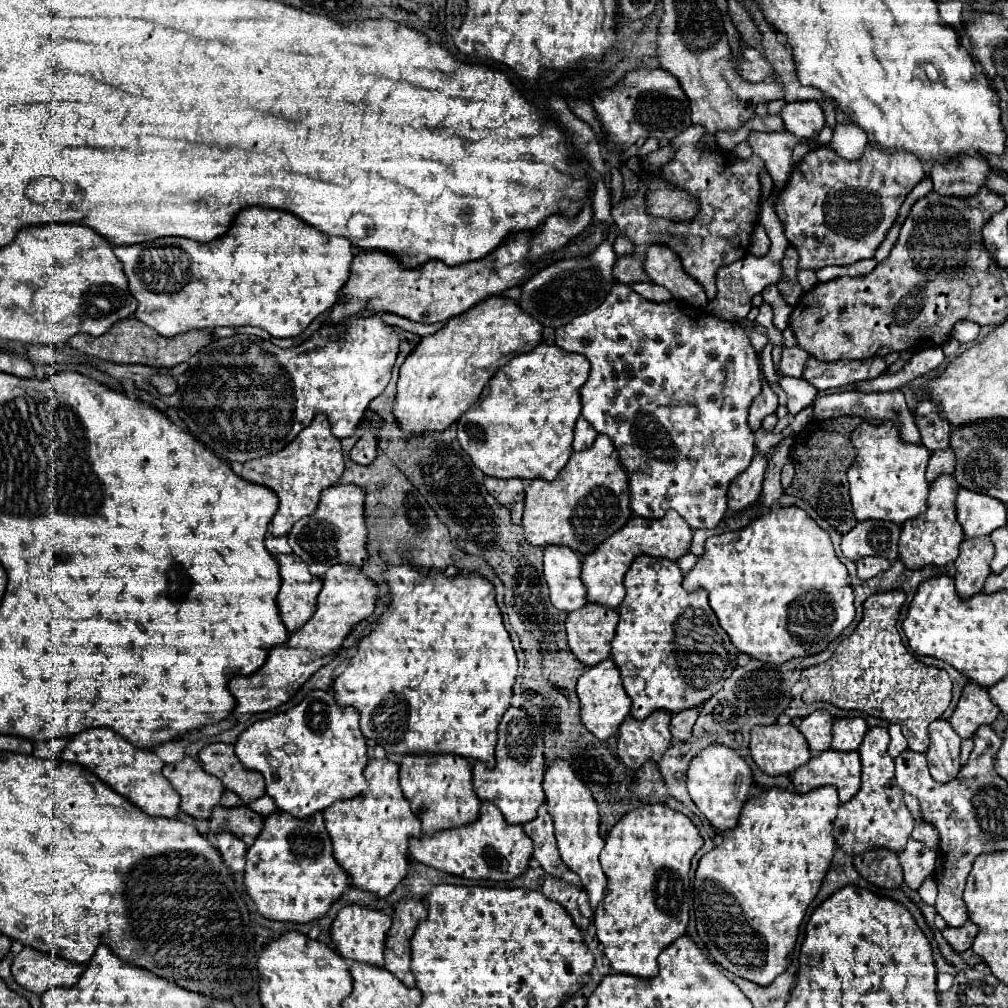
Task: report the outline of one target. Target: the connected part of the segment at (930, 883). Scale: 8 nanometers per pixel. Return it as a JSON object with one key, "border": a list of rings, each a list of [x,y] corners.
{"border":[[[926,879],[924,887],[918,893],[920,893],[920,897],[922,897],[922,901],[926,905],[934,905],[934,901],[936,901],[936,881],[934,879]]]}

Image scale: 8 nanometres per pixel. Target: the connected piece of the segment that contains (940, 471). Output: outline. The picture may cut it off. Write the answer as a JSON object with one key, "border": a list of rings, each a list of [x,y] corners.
{"border":[[[952,449],[936,451],[930,457],[930,463],[928,463],[928,469],[926,469],[926,479],[928,479],[928,483],[932,483],[940,475],[952,475],[954,469],[956,469],[954,451]]]}

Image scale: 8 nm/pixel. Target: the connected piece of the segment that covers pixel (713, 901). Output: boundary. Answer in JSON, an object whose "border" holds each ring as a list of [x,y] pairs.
{"border":[[[832,785],[804,795],[786,789],[768,789],[746,801],[736,829],[726,831],[722,843],[700,859],[693,882],[696,929],[712,959],[724,969],[756,985],[770,985],[790,967],[800,923],[820,891],[836,851],[832,825],[838,807],[838,793]]]}

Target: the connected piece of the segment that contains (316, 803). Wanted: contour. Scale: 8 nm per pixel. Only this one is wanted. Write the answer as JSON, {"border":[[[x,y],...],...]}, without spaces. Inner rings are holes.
{"border":[[[310,691],[296,707],[276,713],[270,719],[256,721],[244,733],[240,733],[236,745],[236,757],[250,771],[258,771],[266,779],[266,793],[274,799],[280,811],[290,813],[296,819],[306,819],[318,811],[328,809],[342,799],[354,799],[368,787],[364,779],[364,767],[368,763],[366,739],[358,725],[358,711],[336,705],[328,691]]]}

